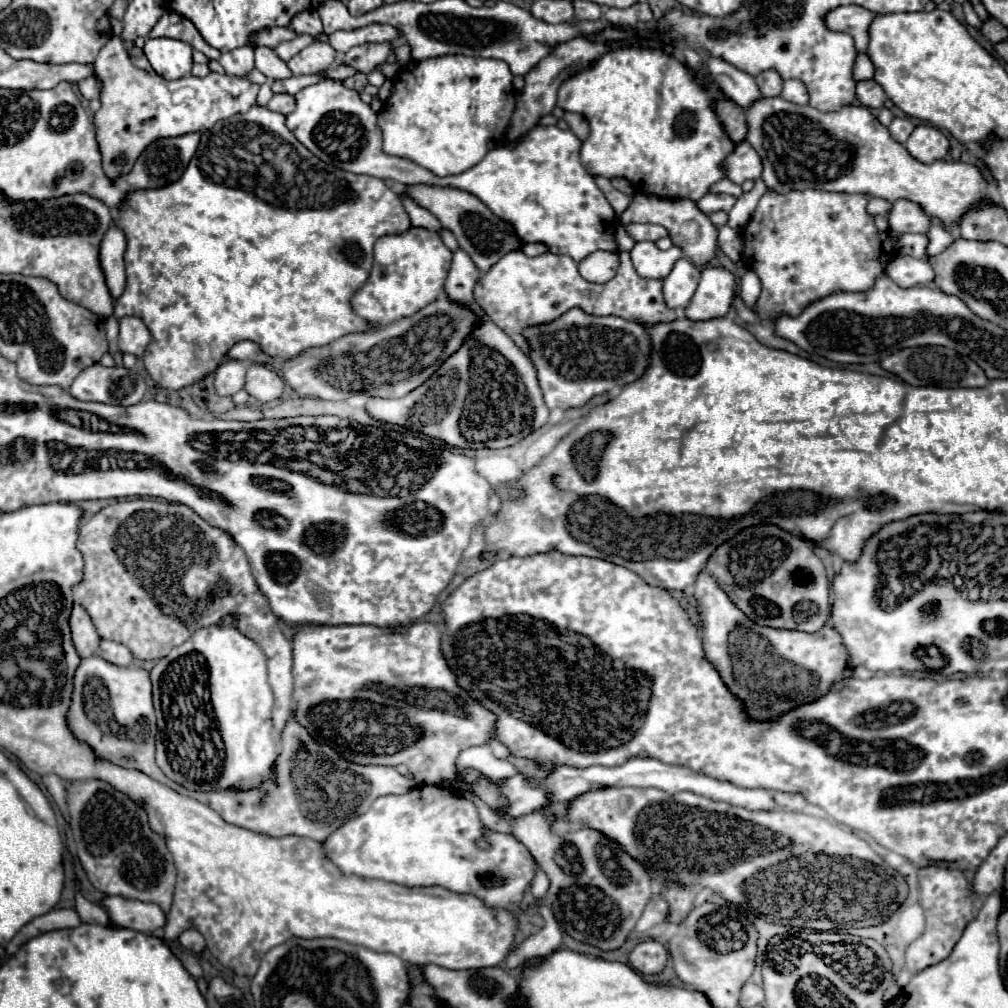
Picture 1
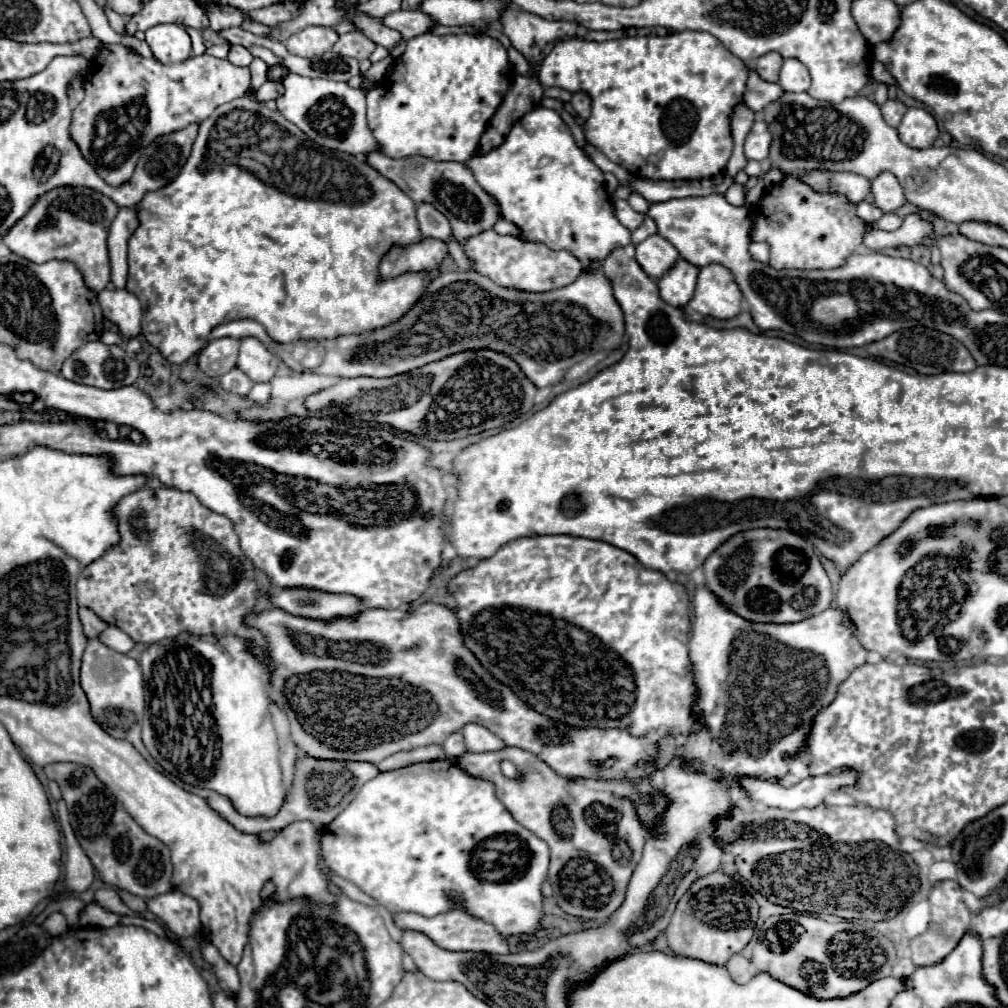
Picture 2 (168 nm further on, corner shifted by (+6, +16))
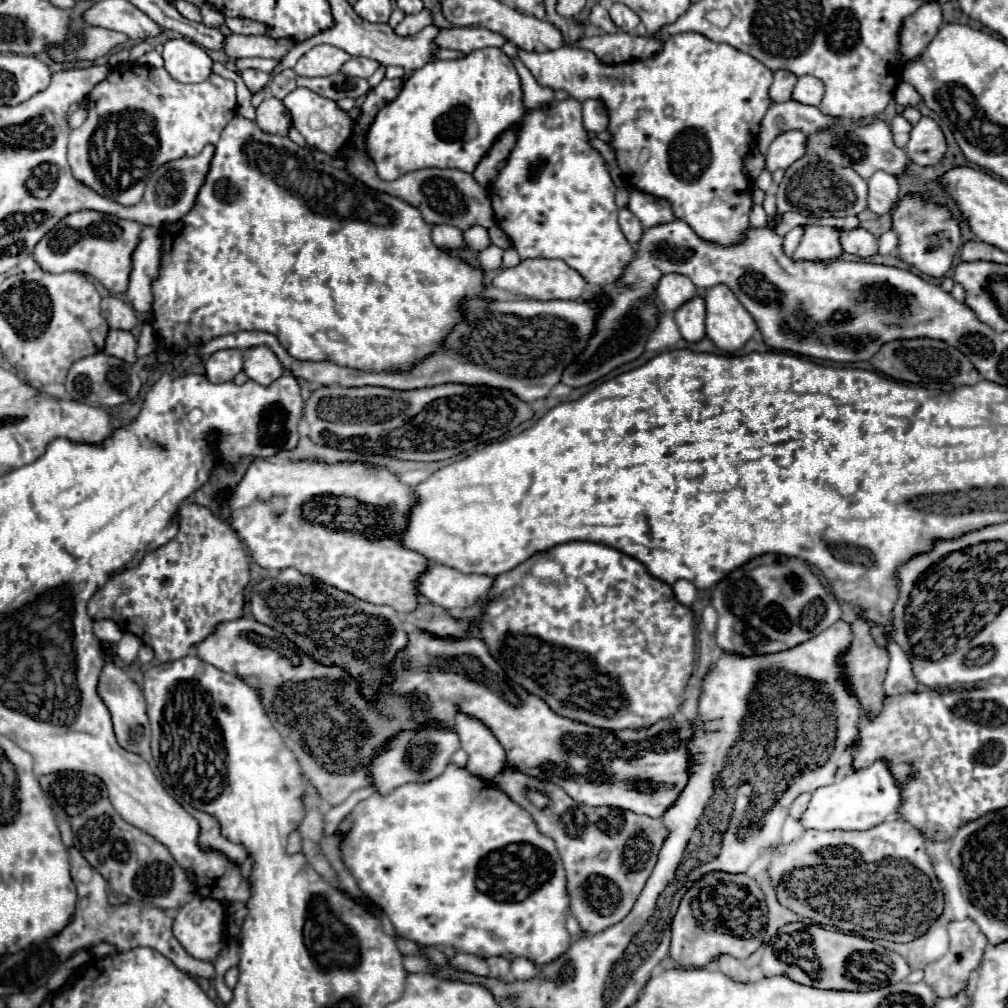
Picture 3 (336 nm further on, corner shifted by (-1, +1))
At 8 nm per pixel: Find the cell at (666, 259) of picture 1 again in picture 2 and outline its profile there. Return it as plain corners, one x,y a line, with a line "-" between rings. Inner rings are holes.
659,234
649,236
641,244
637,244
635,258
639,260
639,266
655,278
663,276
677,260
677,256
673,256
673,244
669,240
663,240
663,236

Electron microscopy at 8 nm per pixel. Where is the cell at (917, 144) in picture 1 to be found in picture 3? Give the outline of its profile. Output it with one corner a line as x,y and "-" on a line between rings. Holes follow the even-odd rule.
922,117
910,133
906,147
908,159
918,165
936,165
944,157
944,153
946,139
940,125
930,117

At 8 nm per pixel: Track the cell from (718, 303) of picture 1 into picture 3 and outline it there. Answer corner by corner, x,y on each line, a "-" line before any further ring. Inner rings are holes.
726,285
710,287
704,293
704,301
708,339
726,353
740,351
758,329
754,317

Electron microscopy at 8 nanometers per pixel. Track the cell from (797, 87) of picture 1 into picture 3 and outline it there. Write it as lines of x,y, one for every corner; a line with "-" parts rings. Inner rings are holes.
804,75
796,83
792,99
800,101
800,103
806,103
806,105
820,105
822,95
824,95
824,83
818,77

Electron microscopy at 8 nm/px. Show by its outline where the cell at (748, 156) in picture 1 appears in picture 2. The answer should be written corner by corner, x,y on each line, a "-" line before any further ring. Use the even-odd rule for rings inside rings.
755,122
745,144
745,156
747,160
765,160
771,146
771,134
767,130
765,122

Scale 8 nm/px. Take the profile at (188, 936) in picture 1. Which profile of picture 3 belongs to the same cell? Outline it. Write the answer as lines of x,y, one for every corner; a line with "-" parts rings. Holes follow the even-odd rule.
196,895
178,909
174,917
174,937
194,957
214,963
224,947
224,905
216,899

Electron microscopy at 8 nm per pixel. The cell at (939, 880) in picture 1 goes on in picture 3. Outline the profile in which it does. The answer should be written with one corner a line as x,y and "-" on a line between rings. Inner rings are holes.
970,919
968,921
952,921
948,925
948,933
950,933
950,951
940,961
934,961
924,969
924,981
934,989
934,993
938,997
954,997
968,987
970,973
974,969
978,969
978,963
982,963
982,955
988,945
986,937
978,929
978,925

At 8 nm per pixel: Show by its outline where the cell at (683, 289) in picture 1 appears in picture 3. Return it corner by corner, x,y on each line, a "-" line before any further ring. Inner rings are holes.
694,297
692,301
684,303
676,313
674,319
678,323
678,329
682,333
682,337
688,343
696,343
700,339
706,337
706,329
704,329
704,299
702,297

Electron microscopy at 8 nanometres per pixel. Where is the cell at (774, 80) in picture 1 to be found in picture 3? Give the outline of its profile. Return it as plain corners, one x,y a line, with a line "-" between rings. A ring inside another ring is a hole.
776,71
774,73
774,83
770,87
772,101
776,101
776,103
790,101
796,81
798,81
798,77
794,73
790,73
790,71

